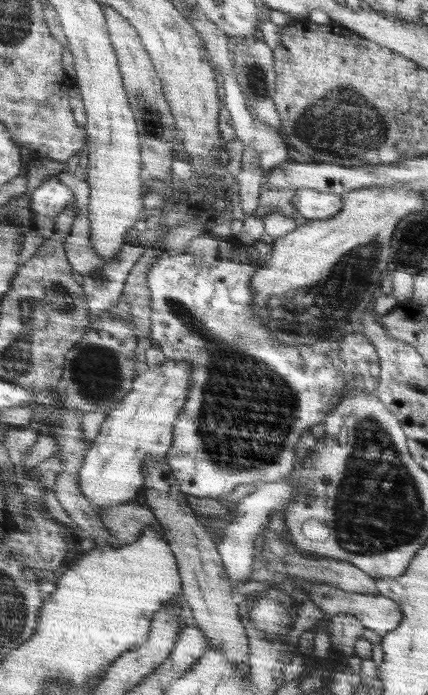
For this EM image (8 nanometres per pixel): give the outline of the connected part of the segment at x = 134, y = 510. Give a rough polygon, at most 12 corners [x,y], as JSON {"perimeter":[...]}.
{"perimeter":[[127,501],[99,509],[117,539],[138,542],[162,522],[147,503]]}

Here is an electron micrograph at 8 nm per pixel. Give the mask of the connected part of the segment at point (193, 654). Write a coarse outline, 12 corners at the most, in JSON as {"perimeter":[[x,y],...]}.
{"perimeter":[[191,621],[182,624],[176,650],[176,672],[190,670],[204,652],[207,636]]}

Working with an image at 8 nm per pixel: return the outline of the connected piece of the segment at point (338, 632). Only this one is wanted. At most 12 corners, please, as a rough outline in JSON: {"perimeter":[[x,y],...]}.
{"perimeter":[[352,614],[330,626],[331,648],[355,656],[365,626]]}

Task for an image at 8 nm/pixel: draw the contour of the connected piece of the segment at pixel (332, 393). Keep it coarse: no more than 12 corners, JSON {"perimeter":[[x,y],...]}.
{"perimeter":[[164,253],[152,337],[190,363],[166,458],[187,495],[285,480],[363,332],[278,347],[254,263]]}

